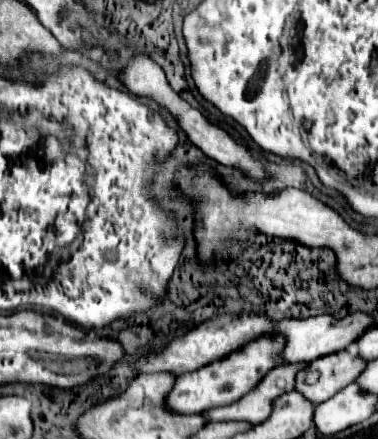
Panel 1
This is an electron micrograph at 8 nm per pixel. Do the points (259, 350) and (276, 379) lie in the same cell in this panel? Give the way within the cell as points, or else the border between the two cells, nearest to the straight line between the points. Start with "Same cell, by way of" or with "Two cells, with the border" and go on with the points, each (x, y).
Two cells, with the border (252, 392), (252, 389), (255, 389), (256, 385), (259, 385), (260, 381), (263, 381), (263, 378), (272, 369), (284, 366), (284, 363)

